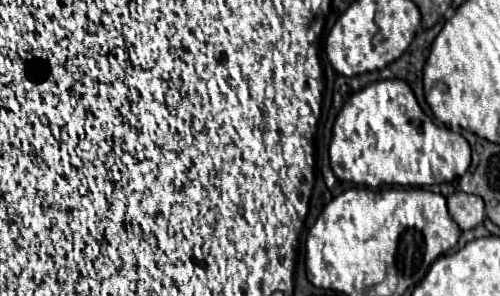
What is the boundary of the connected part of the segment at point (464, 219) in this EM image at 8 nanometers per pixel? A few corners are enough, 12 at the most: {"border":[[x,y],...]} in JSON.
{"border":[[456,191],[448,211],[462,231],[484,221],[484,201]]}

